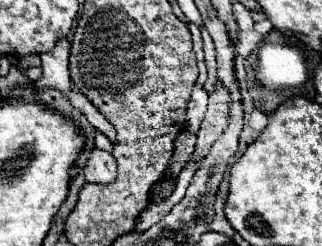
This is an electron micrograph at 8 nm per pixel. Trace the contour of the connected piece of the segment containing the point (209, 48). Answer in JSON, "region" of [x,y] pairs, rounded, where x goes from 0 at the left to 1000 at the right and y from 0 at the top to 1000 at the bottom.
{"region":[[[621,106],[618,114],[627,138],[634,236],[646,293],[646,321],[634,341],[634,358],[640,362],[643,378],[652,382],[665,370],[668,346],[677,325],[671,207],[665,171],[637,106]]]}

